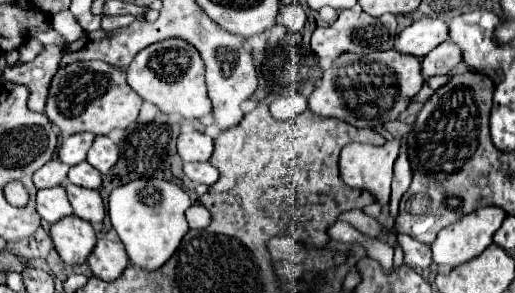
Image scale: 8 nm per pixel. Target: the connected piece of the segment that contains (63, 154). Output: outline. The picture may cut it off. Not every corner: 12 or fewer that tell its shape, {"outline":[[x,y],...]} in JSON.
{"outline":[[80,132],[66,136],[58,158],[68,164],[86,160],[94,134]]}

